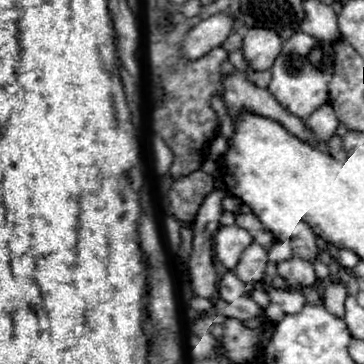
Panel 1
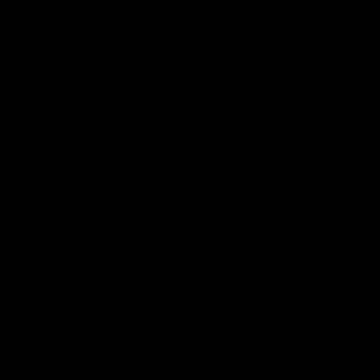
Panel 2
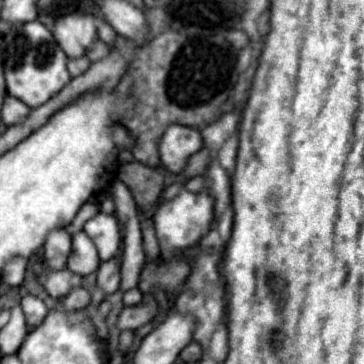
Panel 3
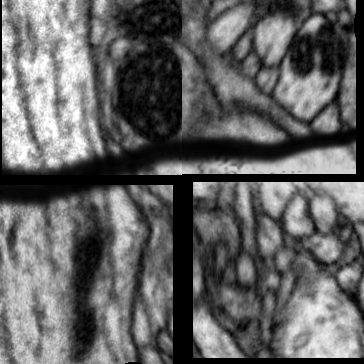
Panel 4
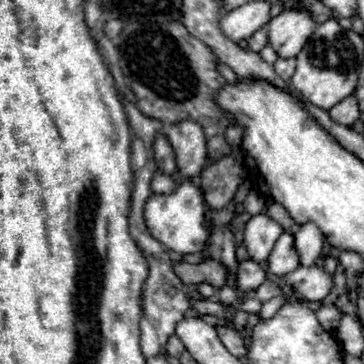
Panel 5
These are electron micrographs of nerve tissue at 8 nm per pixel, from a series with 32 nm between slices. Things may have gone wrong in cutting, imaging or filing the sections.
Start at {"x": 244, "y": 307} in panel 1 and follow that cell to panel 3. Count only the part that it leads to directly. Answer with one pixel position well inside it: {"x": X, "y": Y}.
{"x": 132, "y": 318}

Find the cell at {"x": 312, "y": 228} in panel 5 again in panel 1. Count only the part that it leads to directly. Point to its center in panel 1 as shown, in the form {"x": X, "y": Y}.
{"x": 304, "y": 240}

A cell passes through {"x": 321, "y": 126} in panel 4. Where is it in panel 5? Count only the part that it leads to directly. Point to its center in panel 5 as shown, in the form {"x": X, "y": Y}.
{"x": 348, "y": 112}

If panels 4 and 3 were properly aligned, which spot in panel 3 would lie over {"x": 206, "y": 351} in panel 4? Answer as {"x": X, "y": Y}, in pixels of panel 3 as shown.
{"x": 170, "y": 354}

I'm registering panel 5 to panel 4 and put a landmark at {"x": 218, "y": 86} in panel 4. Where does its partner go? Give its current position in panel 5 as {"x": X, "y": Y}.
{"x": 237, "y": 68}

